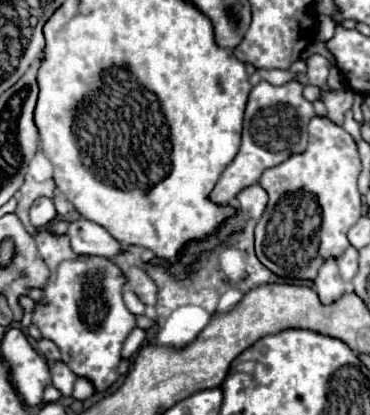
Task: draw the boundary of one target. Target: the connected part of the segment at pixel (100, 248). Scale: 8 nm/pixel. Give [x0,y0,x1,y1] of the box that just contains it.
[66,219,122,259]

